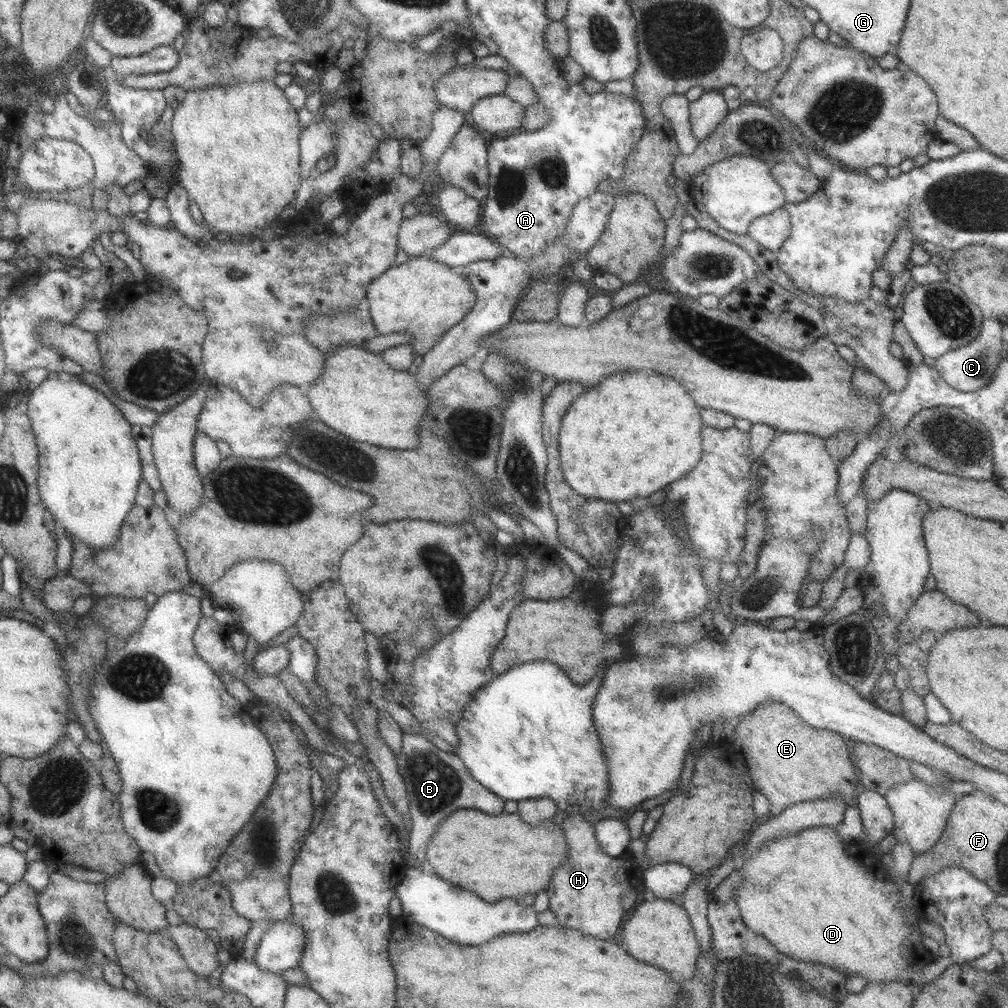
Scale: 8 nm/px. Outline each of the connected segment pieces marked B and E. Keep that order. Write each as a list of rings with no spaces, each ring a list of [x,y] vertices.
[[[402,733],[401,748],[394,753],[394,757],[408,798],[408,848],[419,862],[425,858],[423,852],[427,841],[435,832],[435,820],[443,820],[447,814],[460,809],[481,810],[491,816],[504,811],[505,801],[479,784],[454,751],[440,750],[423,735]]]
[[[775,701],[762,702],[733,724],[734,733],[726,745],[744,756],[752,785],[770,803],[770,816],[781,814],[797,802],[832,796],[842,796],[847,807],[856,807],[860,789],[857,770],[840,734],[805,724],[795,711]]]

